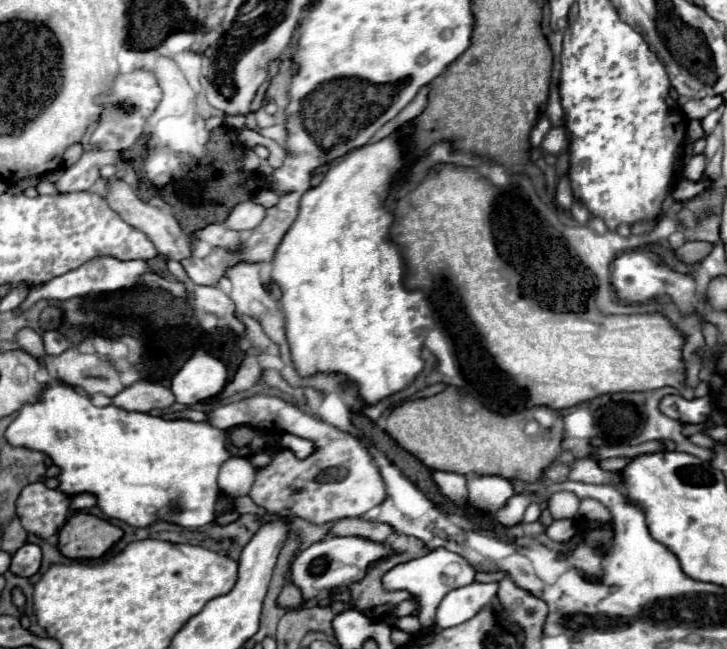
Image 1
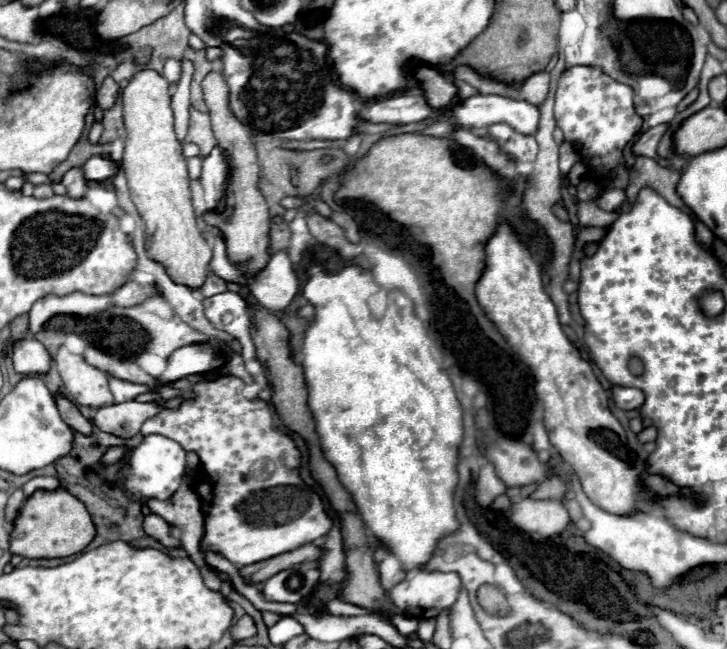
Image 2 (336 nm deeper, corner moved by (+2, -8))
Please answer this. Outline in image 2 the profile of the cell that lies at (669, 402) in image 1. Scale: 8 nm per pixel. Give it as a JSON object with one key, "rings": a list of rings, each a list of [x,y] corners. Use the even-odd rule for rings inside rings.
{"rings":[[[612,386],[610,388],[614,404],[622,410],[636,410],[642,406],[644,402],[644,394],[638,388],[630,388],[630,386]]]}

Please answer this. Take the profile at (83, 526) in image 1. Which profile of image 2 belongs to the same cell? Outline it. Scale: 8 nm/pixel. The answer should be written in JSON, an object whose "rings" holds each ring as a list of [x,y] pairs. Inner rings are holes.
{"rings":[[[66,488],[52,492],[34,492],[26,498],[12,522],[10,552],[24,558],[66,558],[82,552],[94,538],[96,530],[86,506]]]}

